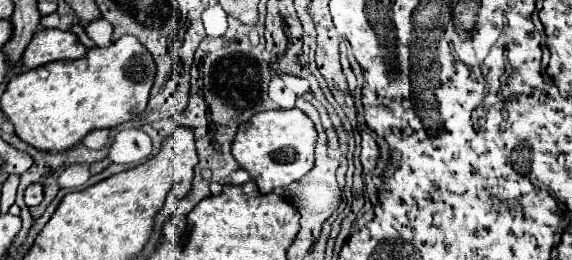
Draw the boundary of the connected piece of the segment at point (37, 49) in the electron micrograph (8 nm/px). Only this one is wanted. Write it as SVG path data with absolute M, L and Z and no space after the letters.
M43 29L33 35L21 61L27 69L37 69L51 61L81 59L85 53L87 49L73 33L61 29Z

